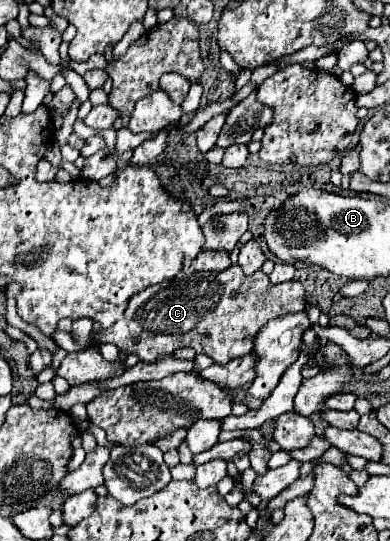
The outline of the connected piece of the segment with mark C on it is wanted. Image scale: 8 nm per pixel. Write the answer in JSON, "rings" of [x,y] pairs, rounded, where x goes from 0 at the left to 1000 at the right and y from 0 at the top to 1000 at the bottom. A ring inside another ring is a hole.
{"rings":[[[610,488],[574,503],[503,503],[487,510],[462,503],[446,518],[354,540],[333,555],[313,591],[256,617],[236,614],[231,628],[246,636],[297,636],[323,654],[354,654],[369,669],[492,640],[508,654],[528,654],[559,673],[585,673],[595,662],[646,647],[651,621],[682,595],[779,569],[785,555],[769,521],[744,518],[703,529],[672,499],[641,514],[621,506]]]}

